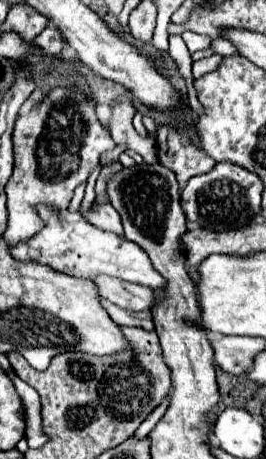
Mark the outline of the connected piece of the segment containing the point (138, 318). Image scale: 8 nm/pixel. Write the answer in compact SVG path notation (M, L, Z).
M101 299L101 305L107 309L107 313L111 317L115 317L115 323L119 323L119 325L135 325L135 327L143 327L143 329L155 329L149 311L143 311L143 313L141 311L125 311L105 299Z

